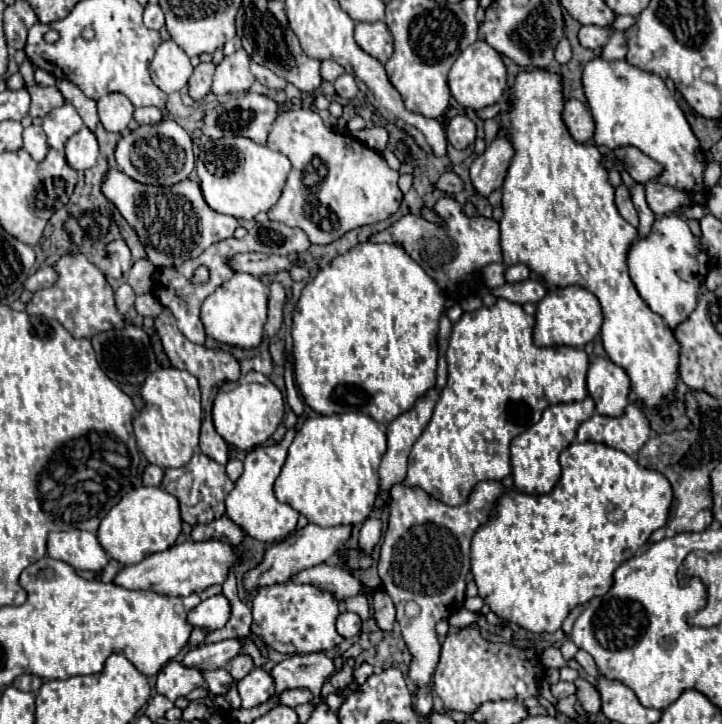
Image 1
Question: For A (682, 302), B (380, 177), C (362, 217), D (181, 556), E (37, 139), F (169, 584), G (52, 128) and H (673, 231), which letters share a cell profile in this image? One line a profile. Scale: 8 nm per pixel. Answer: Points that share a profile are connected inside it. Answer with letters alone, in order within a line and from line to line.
A H
B C
D F
E
G

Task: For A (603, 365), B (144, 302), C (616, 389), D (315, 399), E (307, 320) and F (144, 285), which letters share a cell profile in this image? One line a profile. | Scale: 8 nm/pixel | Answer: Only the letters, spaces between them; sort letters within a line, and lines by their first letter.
A C
B
D E
F

